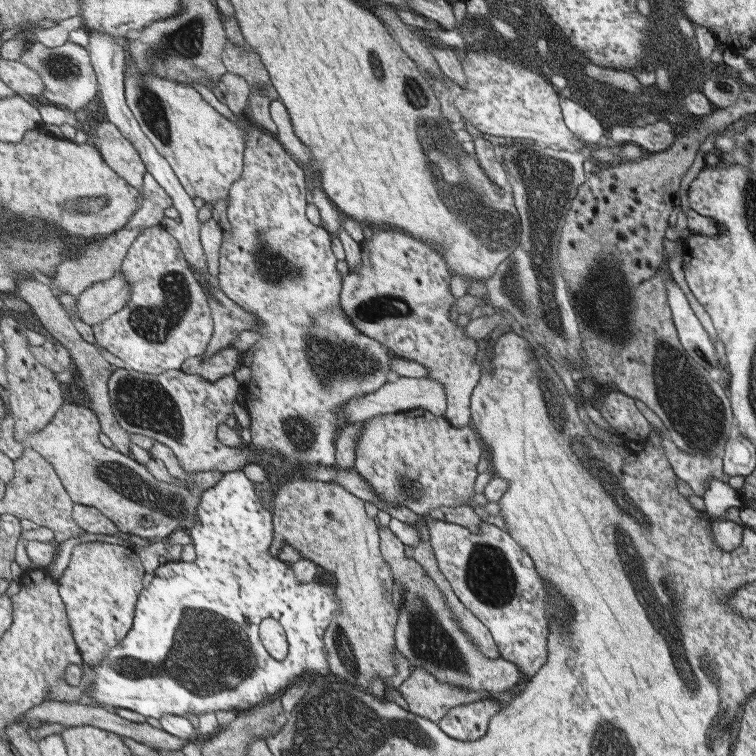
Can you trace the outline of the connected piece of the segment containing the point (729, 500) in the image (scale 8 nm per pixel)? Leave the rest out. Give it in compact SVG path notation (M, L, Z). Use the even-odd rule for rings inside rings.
M710 479L708 486L702 498L710 517L726 518L728 508L744 506L740 491L732 489L726 480Z

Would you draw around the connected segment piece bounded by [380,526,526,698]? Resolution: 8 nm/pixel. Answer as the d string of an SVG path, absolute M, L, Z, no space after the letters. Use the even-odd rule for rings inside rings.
M380 527L380 548L384 548L383 556L388 556L388 564L392 564L392 572L396 572L395 580L400 582L404 588L402 603L398 604L399 623L395 630L395 646L405 656L414 668L425 670L428 674L435 676L440 682L461 686L474 692L480 692L483 697L495 697L500 692L519 685L526 680L522 669L512 661L500 661L487 657L479 651L471 637L463 630L460 623L452 616L451 608L447 604L447 598L437 587L435 580L427 575L427 572L412 557L404 555L402 541L388 527Z

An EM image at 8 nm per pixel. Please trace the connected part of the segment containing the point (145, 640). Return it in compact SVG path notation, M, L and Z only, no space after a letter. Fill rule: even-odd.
M237 471L226 473L225 478L214 488L208 489L202 497L202 502L199 508L199 522L190 530L197 551L199 559L196 562L184 562L183 560L173 560L170 564L164 563L158 569L158 576L149 586L144 590L143 595L139 600L139 607L136 610L136 623L133 631L128 635L128 640L124 640L124 644L120 643L112 653L103 660L101 666L94 667L96 672L96 680L87 689L82 702L104 706L107 708L129 708L136 713L142 713L144 716L151 716L152 718L164 718L168 714L185 715L206 714L207 712L218 712L218 710L236 710L237 712L250 710L255 706L263 703L275 702L276 699L281 698L285 692L300 680L302 676L315 675L324 676L331 674L328 660L326 659L326 646L324 645L324 632L330 626L332 620L339 611L339 598L335 595L334 588L326 584L316 583L310 581L307 583L300 582L293 565L288 566L284 560L280 560L278 556L270 554L270 548L274 546L274 538L276 538L276 526L274 526L274 514L271 509L268 509L263 503L262 497L255 486L255 482L247 476L246 472ZM268 618L276 618L280 620L286 627L289 634L289 641L291 644L291 651L286 660L278 660L272 656L272 652L268 650L268 646L263 641L262 626L263 622Z

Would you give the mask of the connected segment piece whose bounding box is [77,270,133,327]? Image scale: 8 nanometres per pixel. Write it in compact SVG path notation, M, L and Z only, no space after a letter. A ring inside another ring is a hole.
M119 272L112 280L97 282L78 298L77 314L92 327L112 318L131 302L132 285L127 276Z

